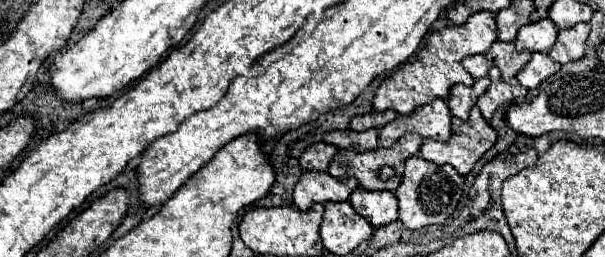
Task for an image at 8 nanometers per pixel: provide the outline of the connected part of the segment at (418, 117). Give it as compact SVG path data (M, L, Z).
M435 99L411 115L399 115L379 131L379 145L391 147L405 133L419 133L423 139L447 141L451 137L451 113L447 103L443 99Z

